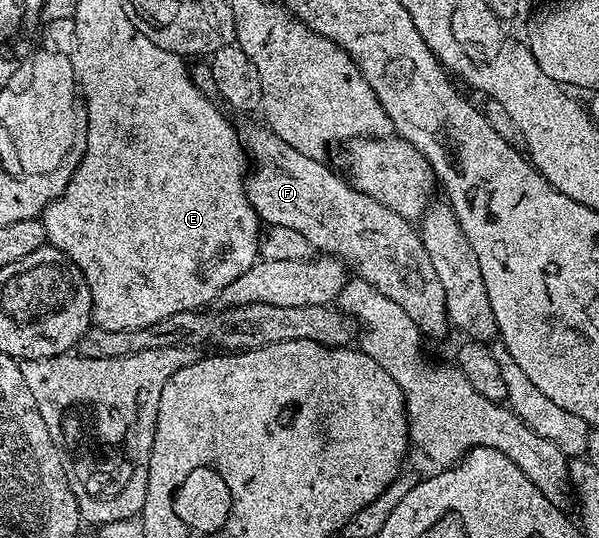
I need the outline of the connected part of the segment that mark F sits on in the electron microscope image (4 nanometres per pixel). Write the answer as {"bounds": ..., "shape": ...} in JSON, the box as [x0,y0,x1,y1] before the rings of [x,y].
{"bounds":[238,124,449,337],"shape":[[[241,124],[238,132],[251,165],[245,178],[245,193],[263,224],[297,231],[307,239],[315,252],[347,263],[359,280],[370,283],[376,291],[402,307],[423,336],[442,337],[446,331],[449,332],[445,291],[434,272],[430,257],[426,254],[419,230],[411,222],[384,207],[372,196],[358,192],[341,174],[339,176],[334,173],[328,163],[302,155],[302,151],[294,151],[294,147],[286,143],[286,139],[274,135],[274,131],[267,125]]]}

